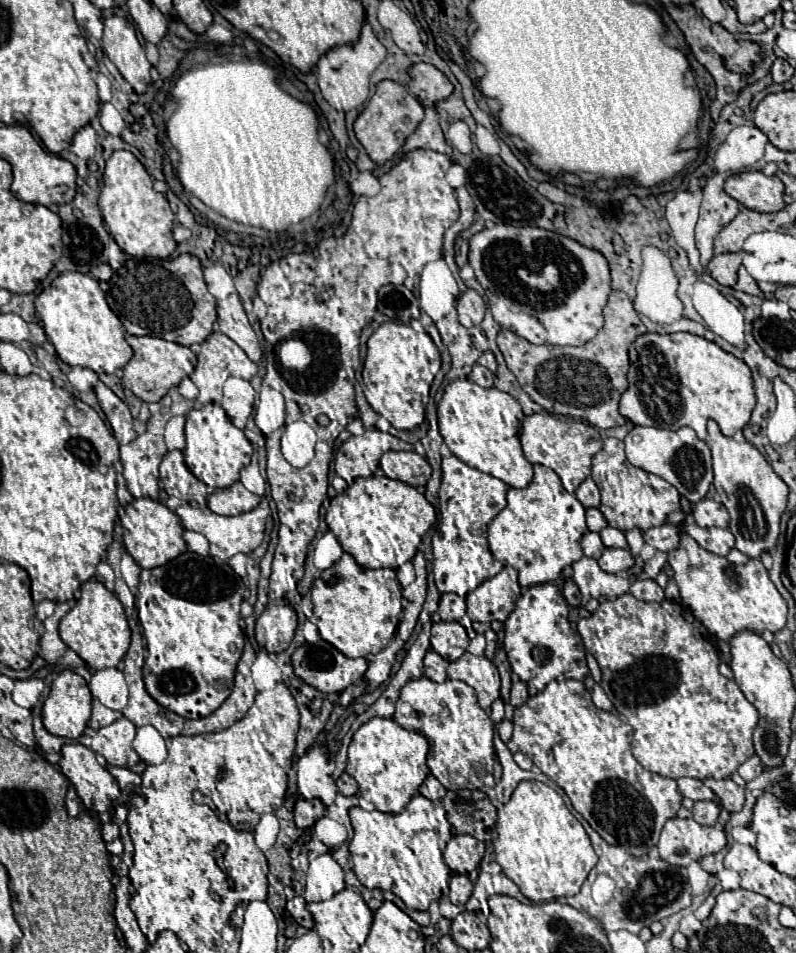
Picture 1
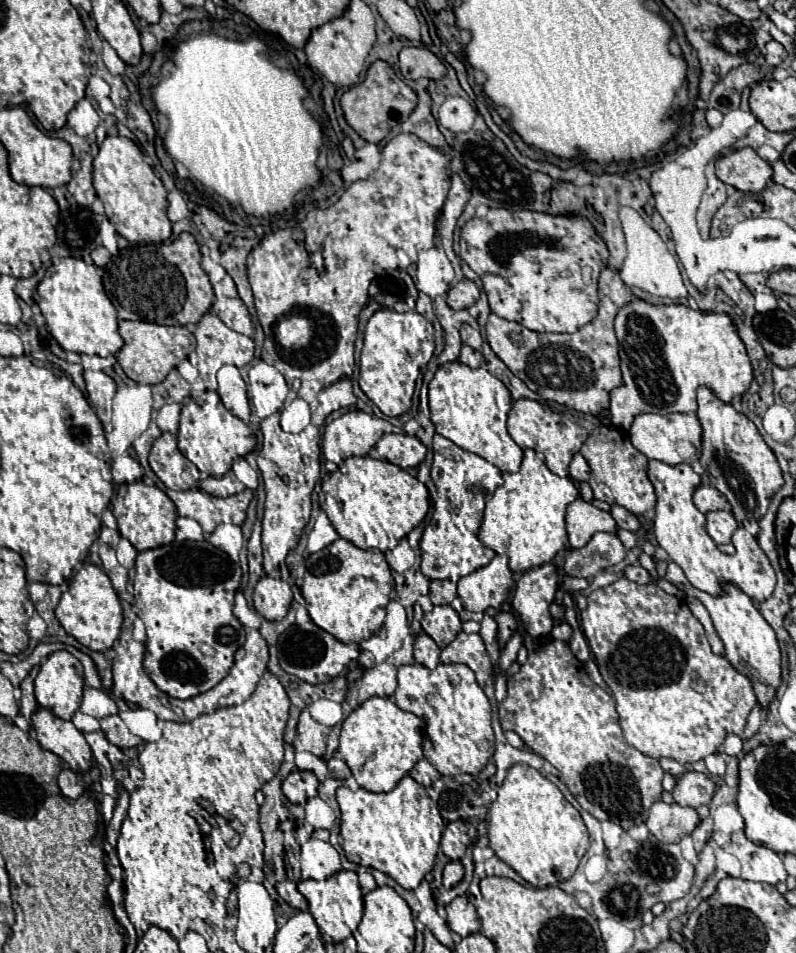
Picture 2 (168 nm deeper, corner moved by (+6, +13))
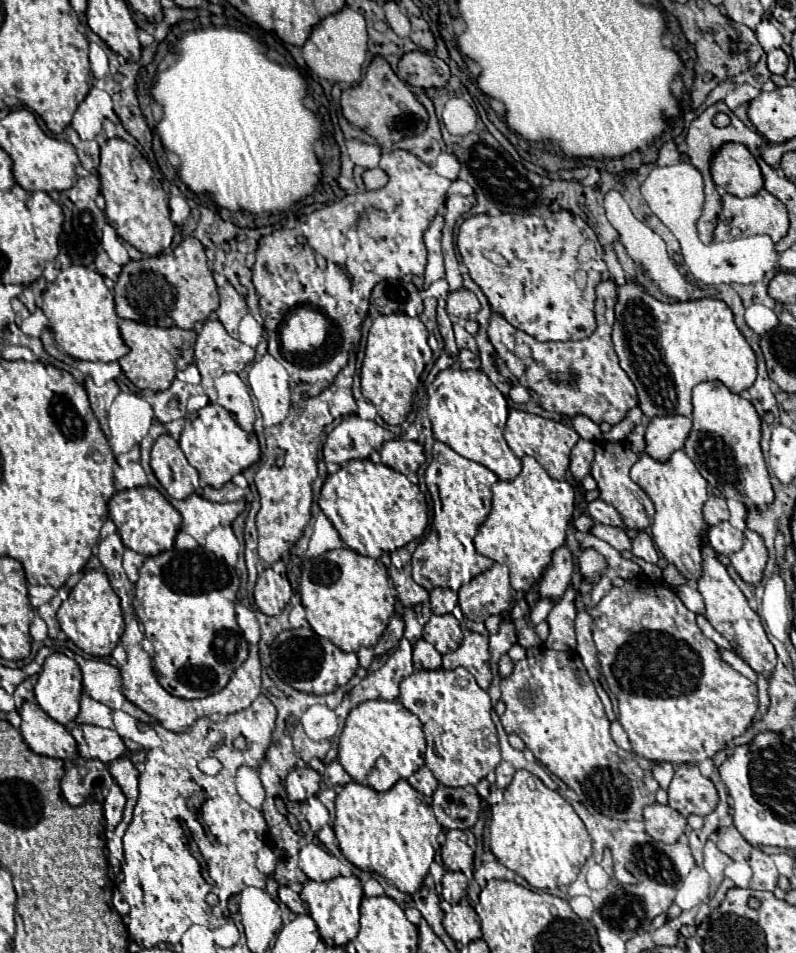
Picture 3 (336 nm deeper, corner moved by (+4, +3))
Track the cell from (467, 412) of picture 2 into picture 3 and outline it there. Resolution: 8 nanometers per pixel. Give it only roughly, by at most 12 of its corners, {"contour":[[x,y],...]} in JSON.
{"contour":[[481,370],[429,384],[435,440],[499,480],[521,460],[503,438],[507,400]]}

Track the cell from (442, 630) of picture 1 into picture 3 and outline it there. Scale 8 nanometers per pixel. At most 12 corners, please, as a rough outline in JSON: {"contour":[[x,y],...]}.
{"contour":[[431,614],[423,638],[447,654],[463,632],[453,614]]}

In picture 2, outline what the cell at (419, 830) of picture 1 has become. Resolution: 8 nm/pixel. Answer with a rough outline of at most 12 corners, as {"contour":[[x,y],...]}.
{"contour":[[411,776],[383,794],[341,786],[349,862],[415,890],[445,822]]}

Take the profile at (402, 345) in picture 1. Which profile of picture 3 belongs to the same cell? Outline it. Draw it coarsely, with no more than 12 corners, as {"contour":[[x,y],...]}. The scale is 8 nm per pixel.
{"contour":[[377,316],[361,390],[403,424],[433,352],[419,318]]}

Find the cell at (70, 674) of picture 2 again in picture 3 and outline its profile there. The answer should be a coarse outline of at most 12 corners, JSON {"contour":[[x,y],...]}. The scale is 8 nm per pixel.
{"contour":[[45,658],[37,704],[69,724],[79,714],[81,670],[73,658]]}

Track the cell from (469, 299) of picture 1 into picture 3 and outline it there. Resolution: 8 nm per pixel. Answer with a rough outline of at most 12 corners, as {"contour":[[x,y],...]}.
{"contour":[[467,288],[447,294],[453,320],[475,320],[479,300]]}

